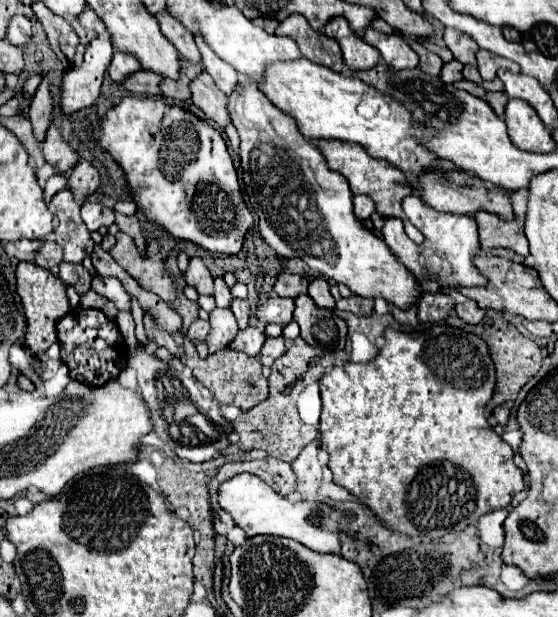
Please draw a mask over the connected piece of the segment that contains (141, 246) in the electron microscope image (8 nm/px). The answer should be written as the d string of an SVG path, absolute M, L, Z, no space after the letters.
M116 214L116 220L114 224L120 228L120 232L128 234L138 252L142 254L142 258L146 258L146 242L144 242L144 236L142 236L142 230L140 230L140 216L138 214L132 214L132 216L124 216L124 214Z

